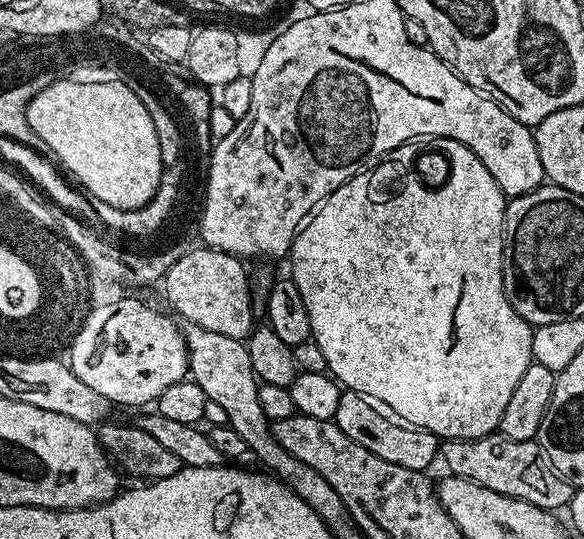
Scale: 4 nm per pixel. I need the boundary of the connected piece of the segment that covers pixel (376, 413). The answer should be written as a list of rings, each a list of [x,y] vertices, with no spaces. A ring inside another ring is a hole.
[[[349,387],[343,389],[334,422],[337,427],[341,427],[341,431],[345,431],[345,435],[349,435],[349,439],[353,439],[353,443],[366,447],[368,451],[373,451],[373,455],[378,455],[388,463],[397,463],[397,467],[409,467],[422,473],[430,470],[430,465],[437,461],[441,453],[441,438],[435,433],[417,429],[414,425],[386,415],[367,394],[358,393]]]

